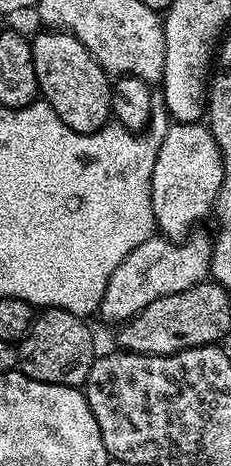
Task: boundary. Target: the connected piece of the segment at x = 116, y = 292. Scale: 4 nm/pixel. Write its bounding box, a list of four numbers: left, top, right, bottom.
[100,233,213,324]

